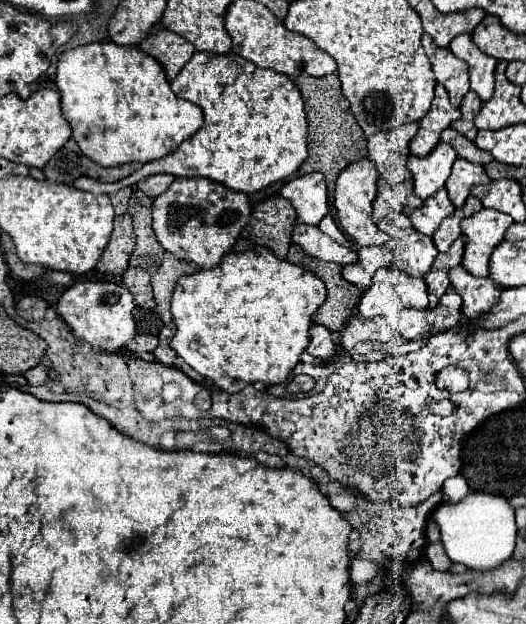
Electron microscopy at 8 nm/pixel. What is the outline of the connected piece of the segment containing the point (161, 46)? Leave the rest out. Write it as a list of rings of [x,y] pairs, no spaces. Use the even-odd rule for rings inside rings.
[[[160,29],[156,35],[146,37],[140,43],[140,49],[158,59],[158,63],[162,63],[168,81],[174,81],[174,77],[180,73],[180,69],[190,61],[190,55],[194,53],[192,43],[168,29]]]

